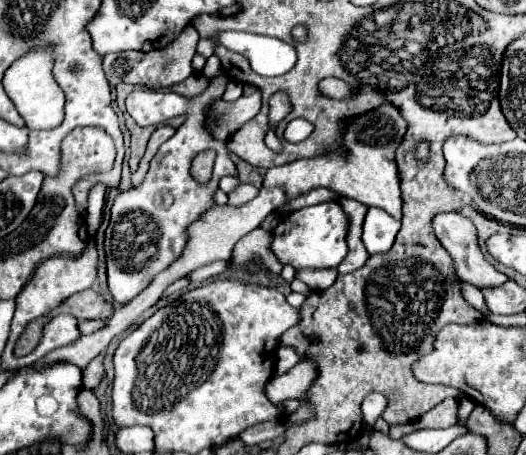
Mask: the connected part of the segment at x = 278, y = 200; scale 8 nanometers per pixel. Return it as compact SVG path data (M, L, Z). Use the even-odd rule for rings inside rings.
M385 102L385 104L381 104L381 108L373 108L365 114L345 120L345 126L341 130L341 136L345 136L345 150L333 150L333 152L319 154L315 158L301 158L301 160L295 160L295 162L289 162L283 166L269 168L263 178L261 190L250 184L239 183L228 195L228 204L211 206L209 212L203 212L203 216L199 216L199 220L187 228L187 244L185 244L183 254L167 270L159 272L153 278L153 282L139 296L135 296L129 304L117 308L113 312L109 324L103 330L89 334L89 336L81 336L71 346L63 346L63 348L49 352L37 364L63 360L63 362L71 362L79 368L85 368L93 358L97 358L107 348L107 344L113 340L113 336L119 336L129 326L133 326L135 320L161 298L163 290L171 282L175 282L183 276L189 276L189 282L193 284L193 282L203 282L203 280L217 278L219 274L223 274L227 270L227 262L215 262L215 260L229 260L233 246L237 244L239 238L243 238L251 230L259 228L261 222L269 214L273 214L279 206L283 206L285 202L289 202L291 198L295 198L301 192L307 192L307 190L313 190L319 186L339 192L341 196L345 196L339 200L341 200L341 206L347 208L347 216L353 226L363 226L363 216L367 214L367 206L383 208L395 220L401 220L402 200L397 164L395 164L395 148L403 140L405 128L407 128L407 122L401 118L399 110L393 104ZM199 266L203 266L203 268L199 268ZM187 272L191 272L191 274L187 274Z

